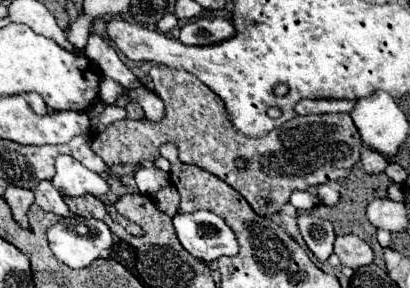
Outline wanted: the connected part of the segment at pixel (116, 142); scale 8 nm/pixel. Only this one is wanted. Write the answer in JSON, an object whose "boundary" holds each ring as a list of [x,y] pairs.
{"boundary":[[[152,66],[150,78],[154,92],[166,104],[166,116],[158,124],[146,118],[124,118],[110,124],[104,132],[94,134],[92,150],[108,168],[118,164],[142,164],[146,160],[156,162],[160,158],[160,146],[174,142],[182,162],[200,166],[222,178],[246,198],[256,214],[272,218],[290,200],[294,190],[340,182],[360,160],[362,138],[348,114],[296,116],[264,136],[250,138],[234,128],[224,100],[194,74],[168,66]]]}

